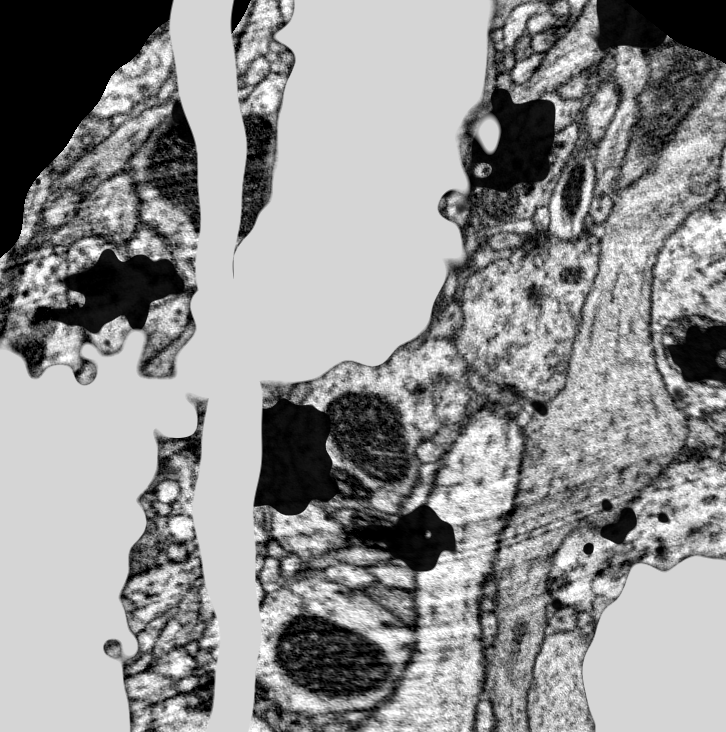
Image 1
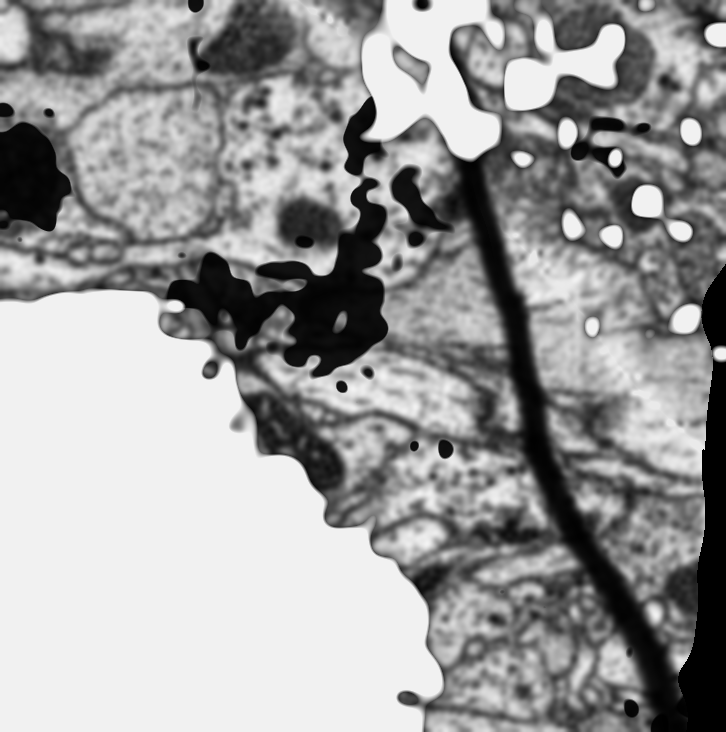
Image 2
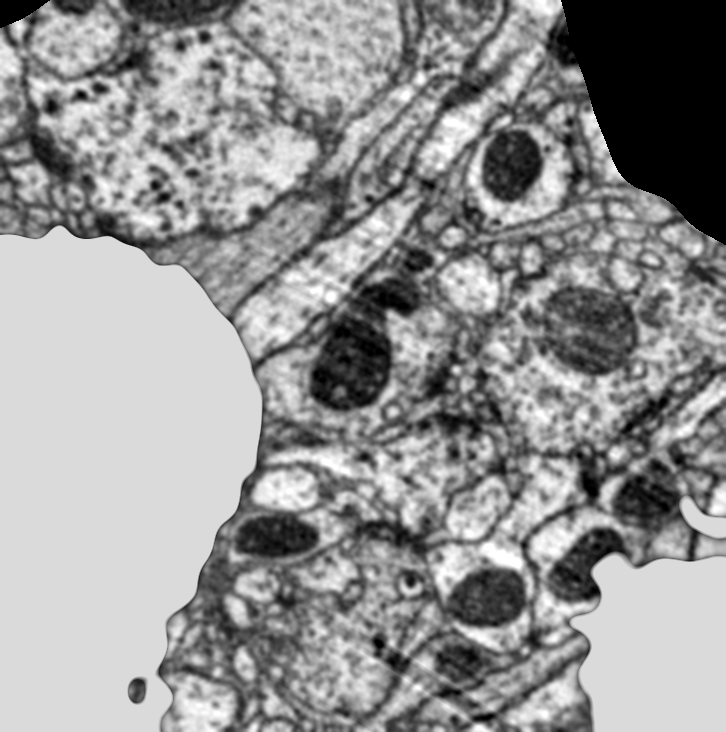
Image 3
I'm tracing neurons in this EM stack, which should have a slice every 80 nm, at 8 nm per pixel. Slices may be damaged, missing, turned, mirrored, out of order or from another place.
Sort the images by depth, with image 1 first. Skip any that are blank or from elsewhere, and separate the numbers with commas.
1, 3, 2

